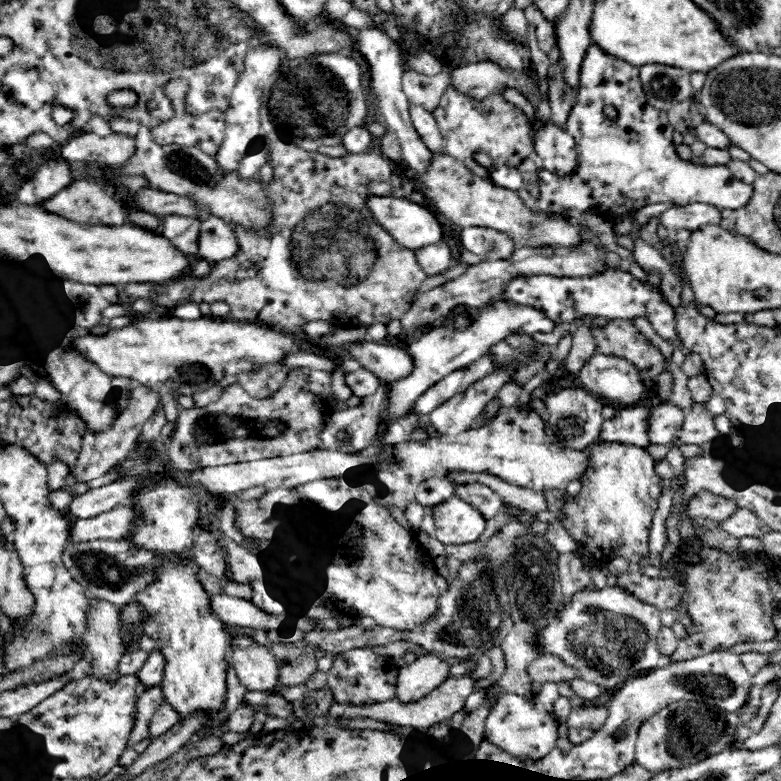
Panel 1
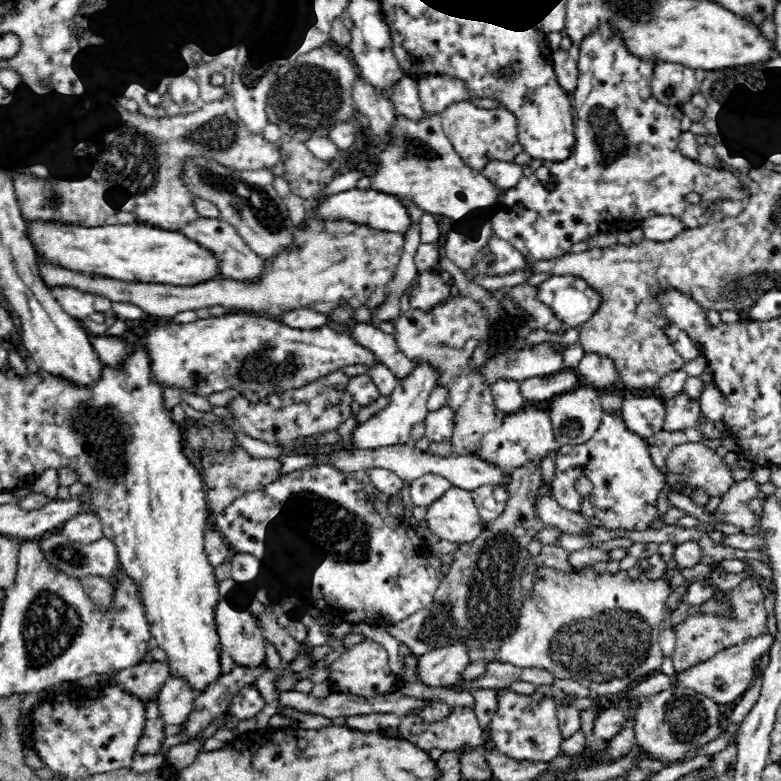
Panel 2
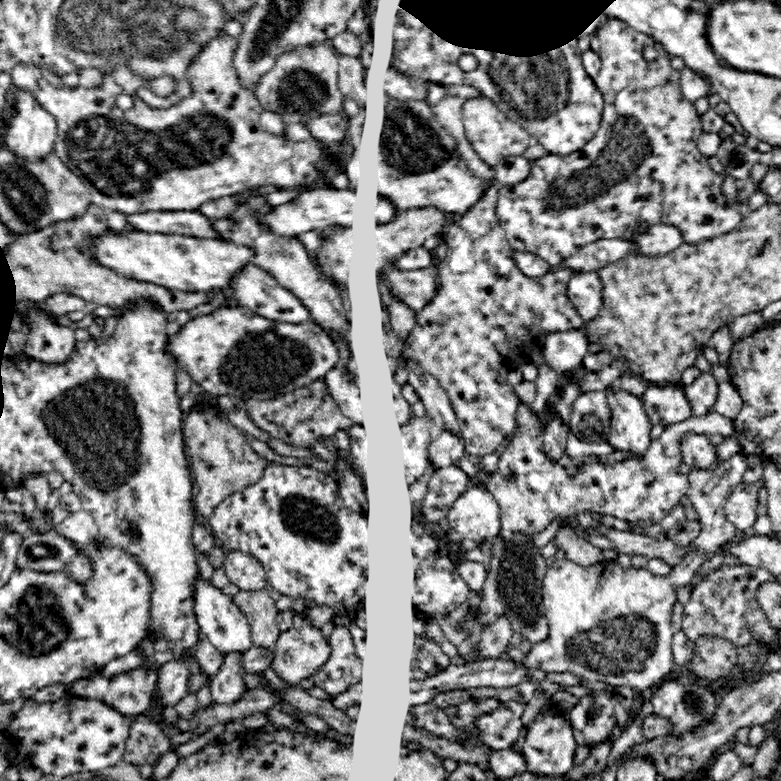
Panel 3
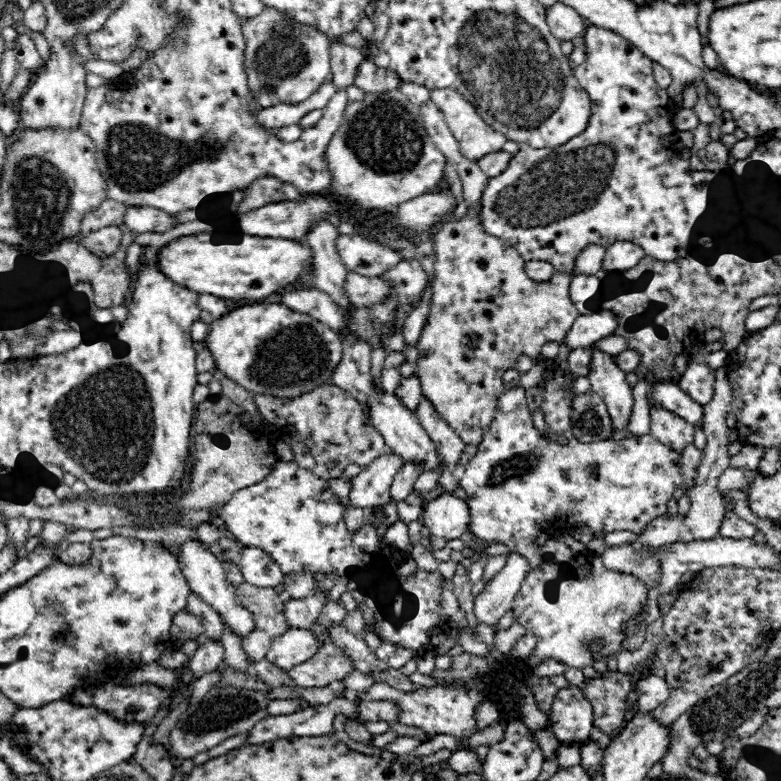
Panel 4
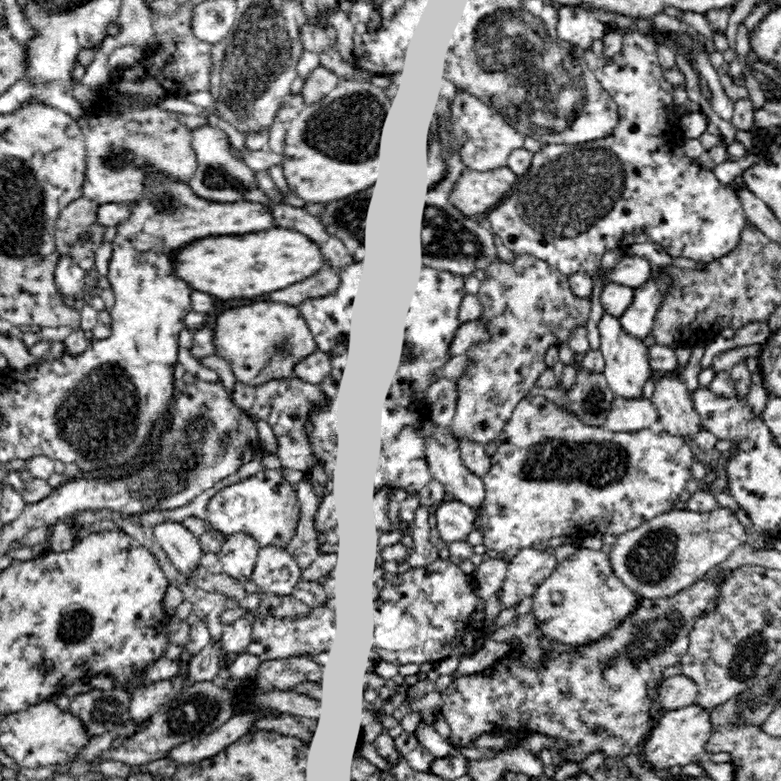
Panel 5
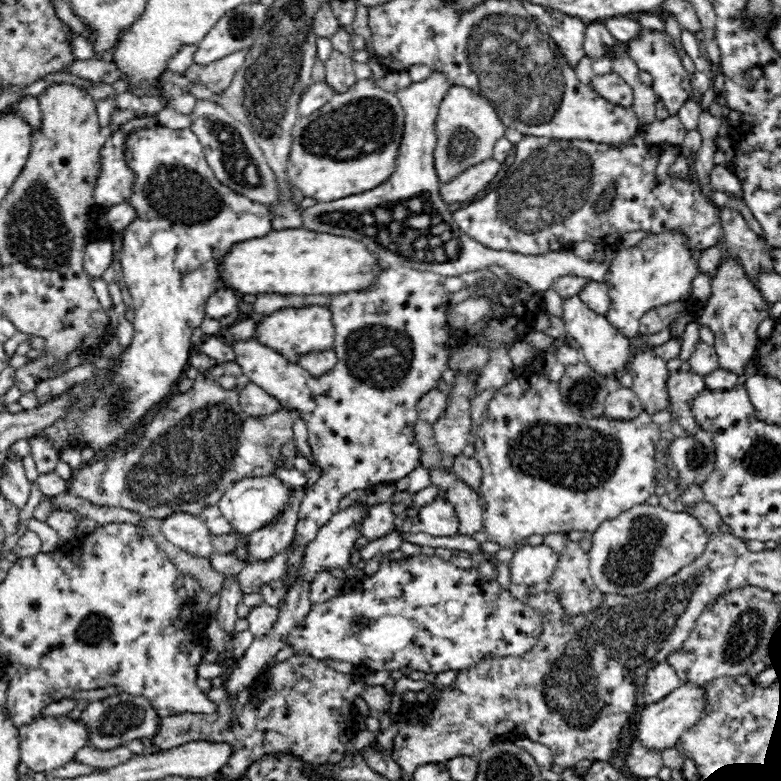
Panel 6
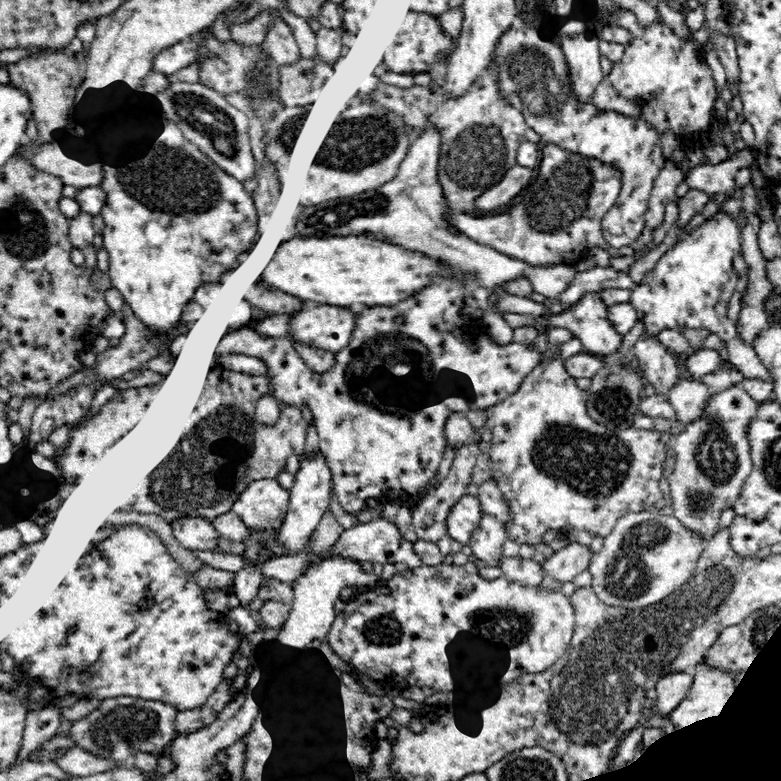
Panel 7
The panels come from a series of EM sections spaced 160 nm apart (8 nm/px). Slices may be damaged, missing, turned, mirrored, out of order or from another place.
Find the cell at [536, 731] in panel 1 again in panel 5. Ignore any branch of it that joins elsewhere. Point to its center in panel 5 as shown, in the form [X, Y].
[516, 759]

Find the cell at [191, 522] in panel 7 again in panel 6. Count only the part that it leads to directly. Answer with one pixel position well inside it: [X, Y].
[186, 531]

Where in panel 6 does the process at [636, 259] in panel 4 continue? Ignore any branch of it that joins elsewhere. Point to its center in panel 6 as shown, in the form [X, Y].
[404, 223]

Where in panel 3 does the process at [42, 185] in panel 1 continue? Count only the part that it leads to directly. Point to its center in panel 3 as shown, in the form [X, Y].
[33, 132]

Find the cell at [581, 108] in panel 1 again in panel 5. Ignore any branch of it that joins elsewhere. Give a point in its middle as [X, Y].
[577, 201]

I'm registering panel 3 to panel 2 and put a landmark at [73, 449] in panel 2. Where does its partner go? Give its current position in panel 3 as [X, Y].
[68, 449]

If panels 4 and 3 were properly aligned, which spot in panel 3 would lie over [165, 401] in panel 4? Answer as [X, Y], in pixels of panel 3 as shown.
[156, 401]

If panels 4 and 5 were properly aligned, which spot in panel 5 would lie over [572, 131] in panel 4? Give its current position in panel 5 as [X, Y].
[591, 134]

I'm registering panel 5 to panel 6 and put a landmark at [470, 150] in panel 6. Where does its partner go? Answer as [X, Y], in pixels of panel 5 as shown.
[493, 153]

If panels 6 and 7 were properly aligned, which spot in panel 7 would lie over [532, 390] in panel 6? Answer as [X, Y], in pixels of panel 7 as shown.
[546, 400]

